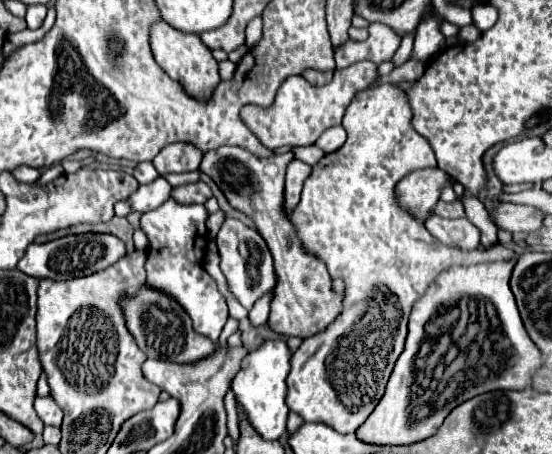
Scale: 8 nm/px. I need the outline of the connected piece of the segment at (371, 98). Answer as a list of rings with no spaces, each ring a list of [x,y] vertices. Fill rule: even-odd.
[[[378,85],[360,91],[348,105],[342,121],[348,133],[346,143],[338,151],[324,155],[312,167],[302,189],[302,199],[292,211],[292,221],[304,247],[316,257],[322,257],[330,277],[344,279],[346,291],[342,315],[326,331],[304,339],[298,351],[292,353],[292,369],[286,379],[286,403],[290,411],[304,417],[304,421],[324,423],[338,433],[356,433],[380,403],[394,363],[404,349],[406,323],[414,301],[424,295],[428,285],[444,269],[452,265],[474,265],[474,251],[460,251],[434,241],[428,229],[396,203],[394,187],[404,175],[436,165],[430,143],[412,129],[410,121],[412,111],[402,89]]]

